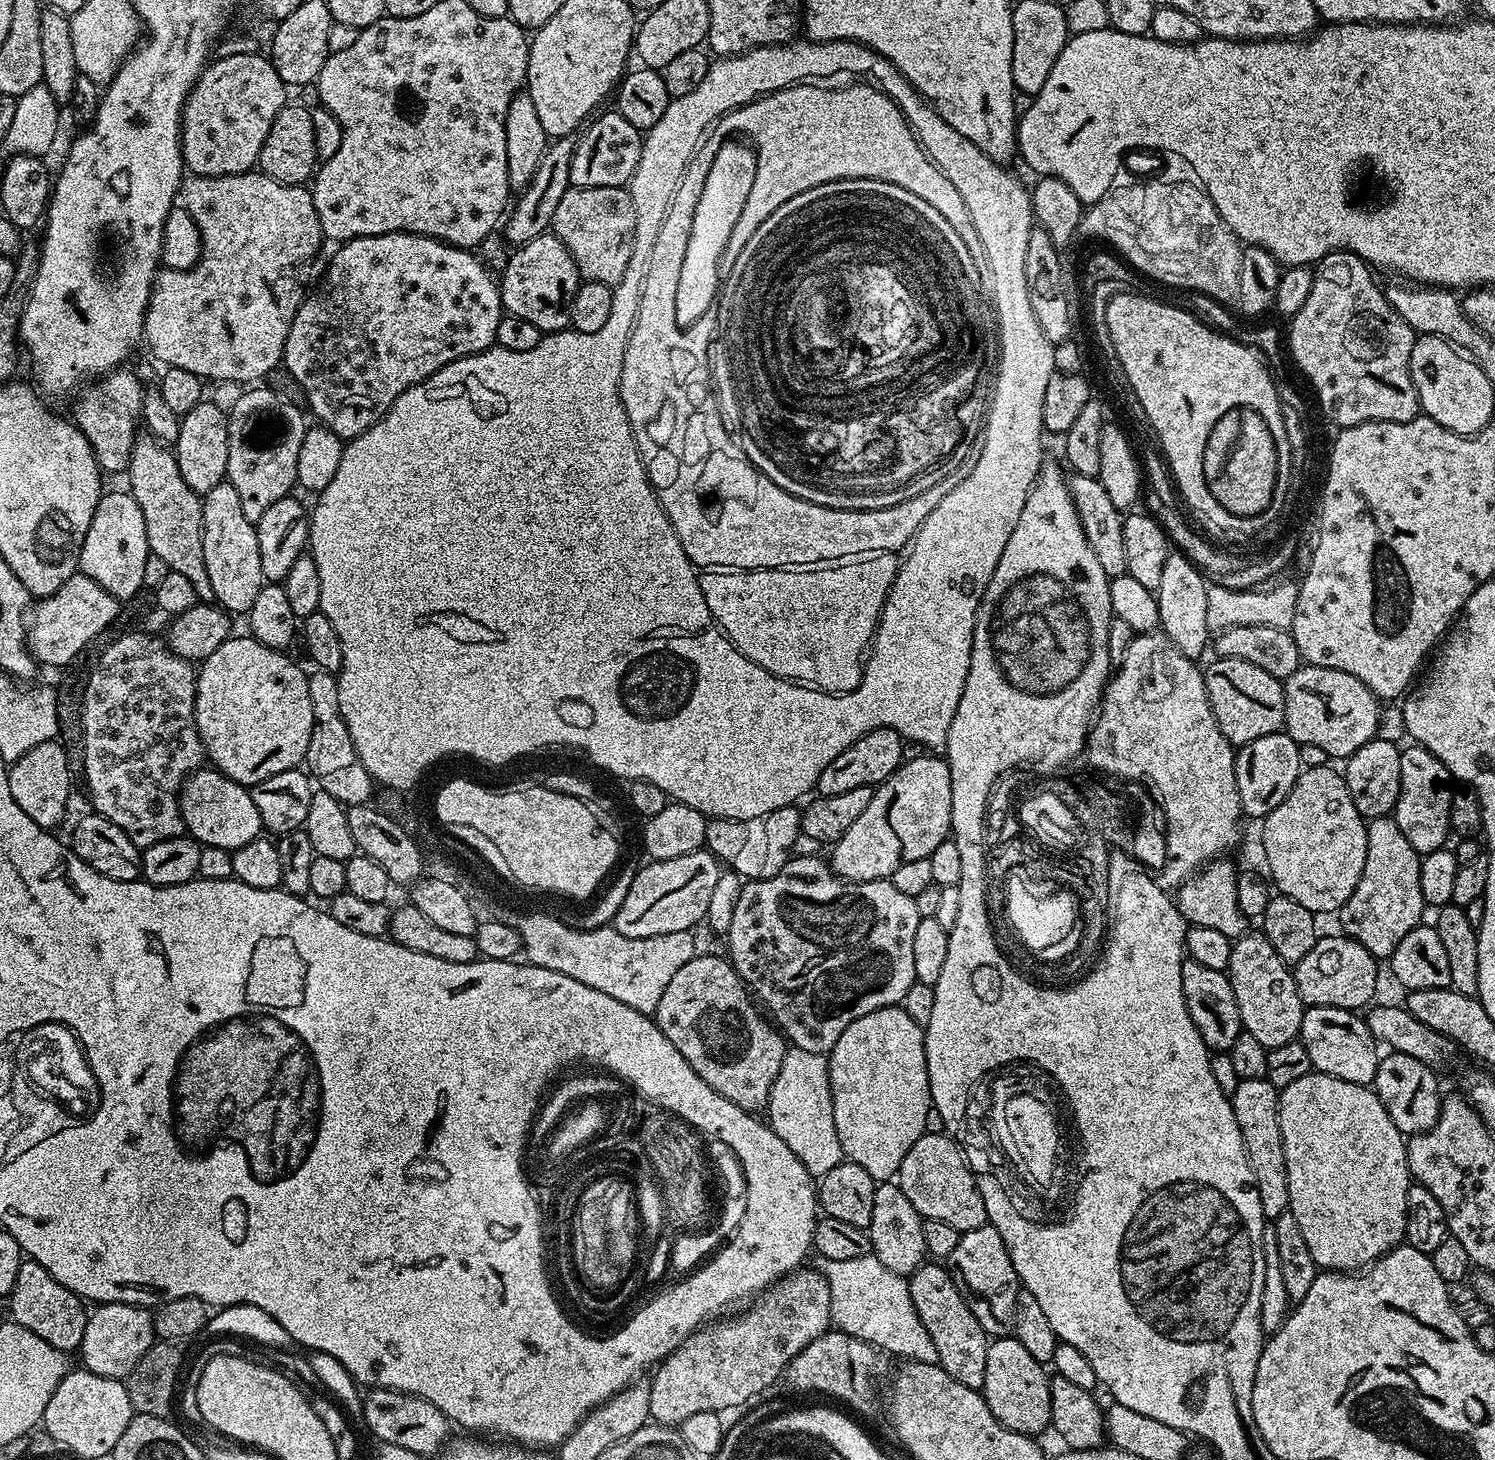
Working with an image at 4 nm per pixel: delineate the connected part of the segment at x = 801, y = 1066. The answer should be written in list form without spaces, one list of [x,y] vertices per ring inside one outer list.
[[[795,1046],[785,1051],[782,1070],[778,1070],[778,1078],[774,1078],[774,1086],[770,1090],[766,1120],[774,1134],[794,1150],[794,1158],[798,1158],[814,1178],[830,1174],[830,1170],[845,1159],[842,1142],[838,1142],[838,1130],[834,1126],[834,1102],[825,1053]]]

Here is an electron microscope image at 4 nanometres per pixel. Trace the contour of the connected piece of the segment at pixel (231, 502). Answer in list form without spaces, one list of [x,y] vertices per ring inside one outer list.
[[[227,482],[203,493],[204,505],[204,557],[210,586],[214,586],[215,603],[229,614],[247,614],[258,598],[258,590],[265,586],[262,574],[262,558],[258,554],[256,525],[242,514],[242,502],[238,490]]]

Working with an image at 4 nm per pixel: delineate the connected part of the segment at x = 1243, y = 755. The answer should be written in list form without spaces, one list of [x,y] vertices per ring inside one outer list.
[[[1283,730],[1254,738],[1254,742],[1246,742],[1236,748],[1234,778],[1238,786],[1240,811],[1245,817],[1253,816],[1256,822],[1263,821],[1264,817],[1280,805],[1282,798],[1290,794],[1302,771],[1299,750],[1300,745]]]

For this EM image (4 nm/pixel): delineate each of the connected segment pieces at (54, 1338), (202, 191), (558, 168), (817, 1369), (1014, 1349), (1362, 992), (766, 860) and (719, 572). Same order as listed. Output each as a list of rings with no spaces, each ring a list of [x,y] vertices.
[[[27,1258],[21,1259],[18,1278],[14,1282],[12,1295],[7,1297],[6,1304],[12,1307],[11,1319],[15,1323],[38,1334],[38,1338],[50,1342],[50,1346],[69,1354],[79,1349],[82,1334],[86,1334],[89,1309],[85,1301],[66,1290],[66,1286],[62,1286],[62,1282],[55,1280],[38,1262]]]
[[[253,170],[251,172],[243,172],[242,174],[234,174],[233,176],[193,176],[189,175],[187,179],[181,183],[180,195],[178,197],[179,203],[190,214],[190,218],[194,218],[194,222],[198,226],[200,231],[200,237],[202,238],[202,250],[200,251],[200,261],[196,263],[192,268],[186,270],[174,270],[173,268],[164,268],[163,271],[157,275],[154,281],[154,287],[152,295],[150,297],[150,303],[148,305],[148,314],[144,318],[144,334],[142,337],[143,343],[148,343],[148,348],[161,360],[161,365],[169,368],[177,368],[178,370],[190,370],[190,374],[208,380],[252,380],[248,382],[260,382],[267,372],[272,372],[277,367],[281,367],[284,358],[284,343],[287,340],[288,331],[291,328],[291,323],[294,322],[296,311],[300,308],[300,304],[306,299],[306,291],[304,292],[304,283],[308,280],[308,271],[312,268],[312,259],[316,256],[316,251],[320,248],[320,240],[322,241],[322,233],[320,231],[320,223],[318,222],[318,210],[314,210],[314,202],[312,201],[312,193],[307,187],[298,184],[279,184],[274,178],[264,175],[259,170]]]
[[[562,136],[549,143],[547,150],[542,154],[542,162],[538,162],[538,170],[534,170],[534,178],[530,178],[530,182],[517,195],[520,196],[517,200],[515,197],[503,221],[502,231],[509,245],[525,244],[549,231],[554,210],[558,210],[558,202],[562,202],[562,194],[566,194],[566,190],[570,187],[568,182],[570,158],[574,158],[575,149],[576,140],[572,136]]]
[[[829,1330],[791,1360],[784,1380],[796,1390],[826,1394],[848,1402],[860,1414],[870,1414],[876,1408],[874,1376],[878,1368],[877,1355],[877,1349],[867,1341],[839,1330]]]
[[[1015,1335],[993,1339],[986,1350],[986,1382],[982,1395],[990,1414],[998,1418],[1002,1426],[1023,1436],[1039,1437],[1039,1432],[1048,1432],[1052,1423],[1050,1372],[1018,1342]]]
[[[1343,934],[1321,935],[1314,950],[1310,950],[1310,954],[1306,954],[1306,958],[1294,966],[1298,994],[1305,1005],[1314,1008],[1367,1009],[1377,999],[1376,983],[1380,980],[1380,972],[1376,964],[1377,957],[1372,956],[1370,950],[1366,950],[1366,946],[1357,940]]]
[[[789,806],[749,820],[709,819],[704,839],[707,851],[745,881],[774,878],[783,872],[784,864],[793,855],[794,840],[801,833],[800,814],[799,807]]]
[[[873,552],[849,558],[831,566],[812,566],[807,570],[790,568],[753,568],[725,570],[714,568],[699,573],[702,598],[710,606],[715,627],[750,662],[762,666],[770,674],[799,682],[821,692],[847,694],[864,677],[866,653],[876,635],[876,627],[884,609],[890,586],[901,561],[894,552]]]

